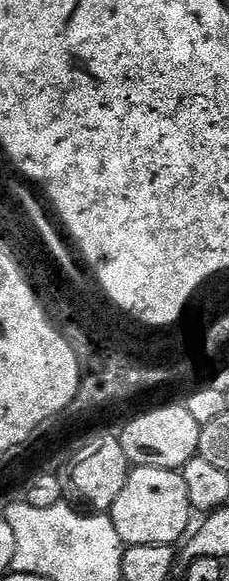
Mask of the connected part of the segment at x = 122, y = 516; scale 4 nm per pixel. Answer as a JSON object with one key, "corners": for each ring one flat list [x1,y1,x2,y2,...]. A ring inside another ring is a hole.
{"corners":[[135,467,127,476,125,489,121,489,117,501,113,501,109,514,113,525,117,527,117,532,120,533,121,541,127,547,137,545,170,547,178,544,188,534,193,518,189,489,185,489,182,474,179,471,156,467]]}

